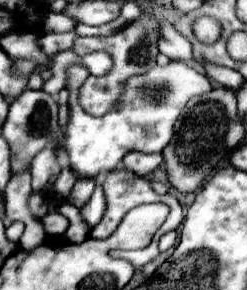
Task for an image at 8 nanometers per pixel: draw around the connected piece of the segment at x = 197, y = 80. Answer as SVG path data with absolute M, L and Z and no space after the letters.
M169 62L167 66L155 66L143 76L133 76L127 82L127 94L121 106L97 118L79 106L79 88L87 76L87 68L79 64L69 68L67 88L71 90L71 120L65 130L65 152L69 156L69 168L77 178L97 178L113 172L121 166L123 156L133 150L143 154L161 152L169 144L173 124L187 100L211 90L209 78L199 68L191 68L191 64L185 62Z

